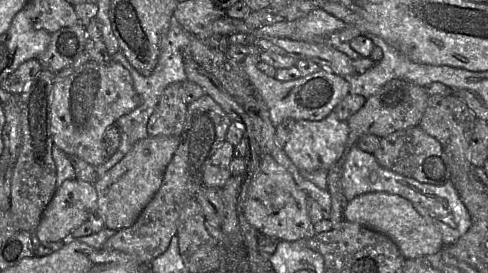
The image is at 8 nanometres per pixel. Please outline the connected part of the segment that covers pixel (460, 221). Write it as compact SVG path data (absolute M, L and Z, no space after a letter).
M354 145L346 155L341 182L347 201L370 192L395 194L407 199L421 216L430 220L441 231L444 246L453 244L471 226L470 214L451 182L434 185L405 177L382 167L373 154L362 151L357 145Z

